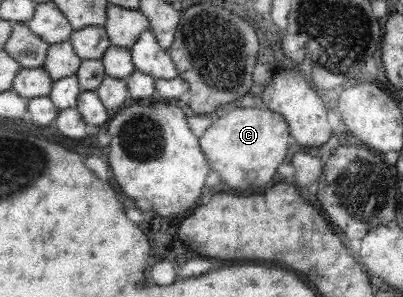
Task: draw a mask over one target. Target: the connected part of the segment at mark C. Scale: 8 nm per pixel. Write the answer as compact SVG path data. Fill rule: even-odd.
M257 105L253 109L235 108L223 113L219 119L212 117L211 127L205 130L203 137L198 138L198 142L203 145L203 153L207 153L207 161L211 161L211 169L219 173L223 183L237 189L247 189L261 187L273 177L279 163L285 159L289 132L282 114Z

